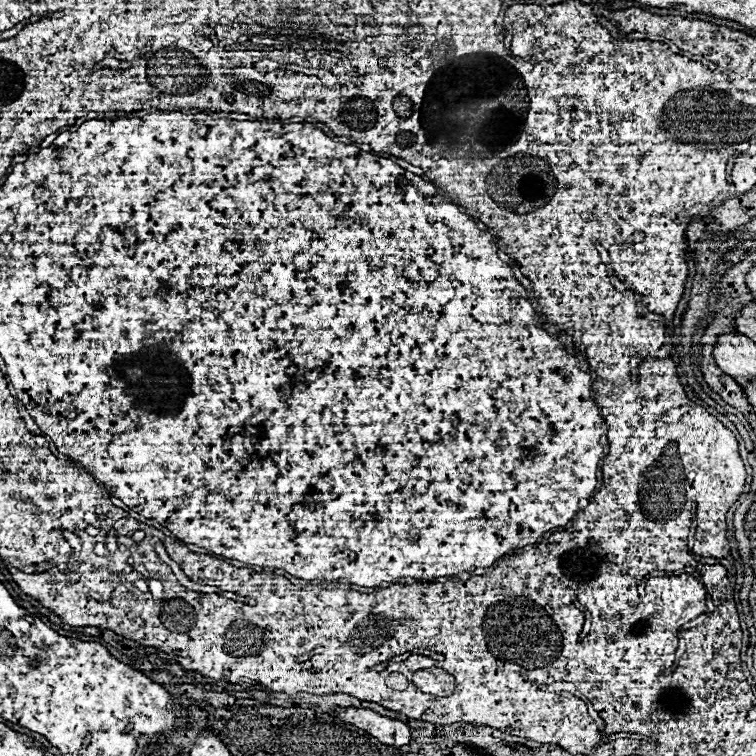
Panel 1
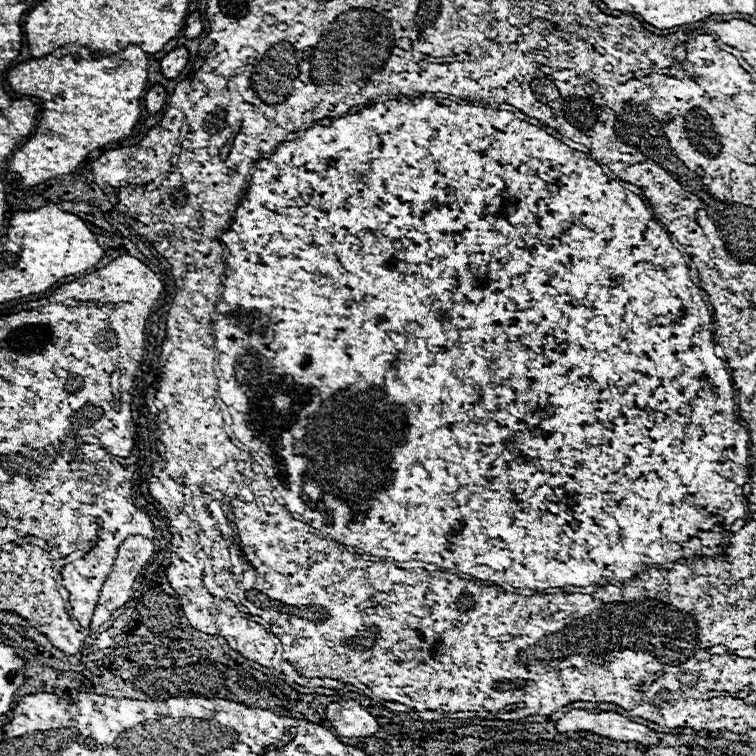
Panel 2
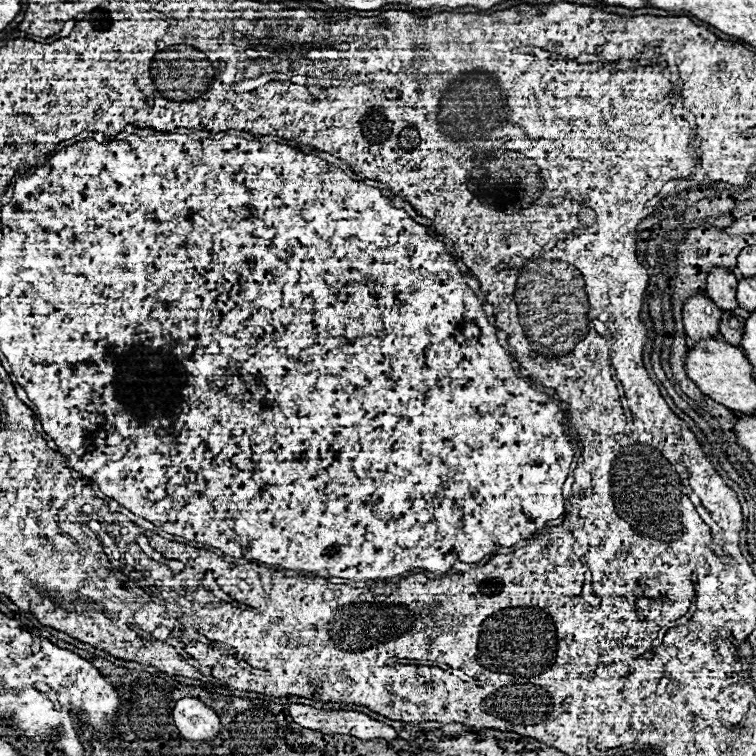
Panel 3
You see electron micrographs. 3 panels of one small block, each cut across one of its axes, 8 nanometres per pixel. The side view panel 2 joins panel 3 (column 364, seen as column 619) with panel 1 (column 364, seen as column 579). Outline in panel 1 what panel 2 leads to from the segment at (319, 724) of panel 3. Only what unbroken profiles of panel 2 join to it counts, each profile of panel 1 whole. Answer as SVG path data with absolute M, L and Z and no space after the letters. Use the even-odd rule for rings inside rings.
M342 708L332 712L334 716L342 718L348 724L364 730L372 738L380 740L386 746L406 746L410 744L410 728L394 718L386 718L376 714L374 710L360 710L360 708Z

